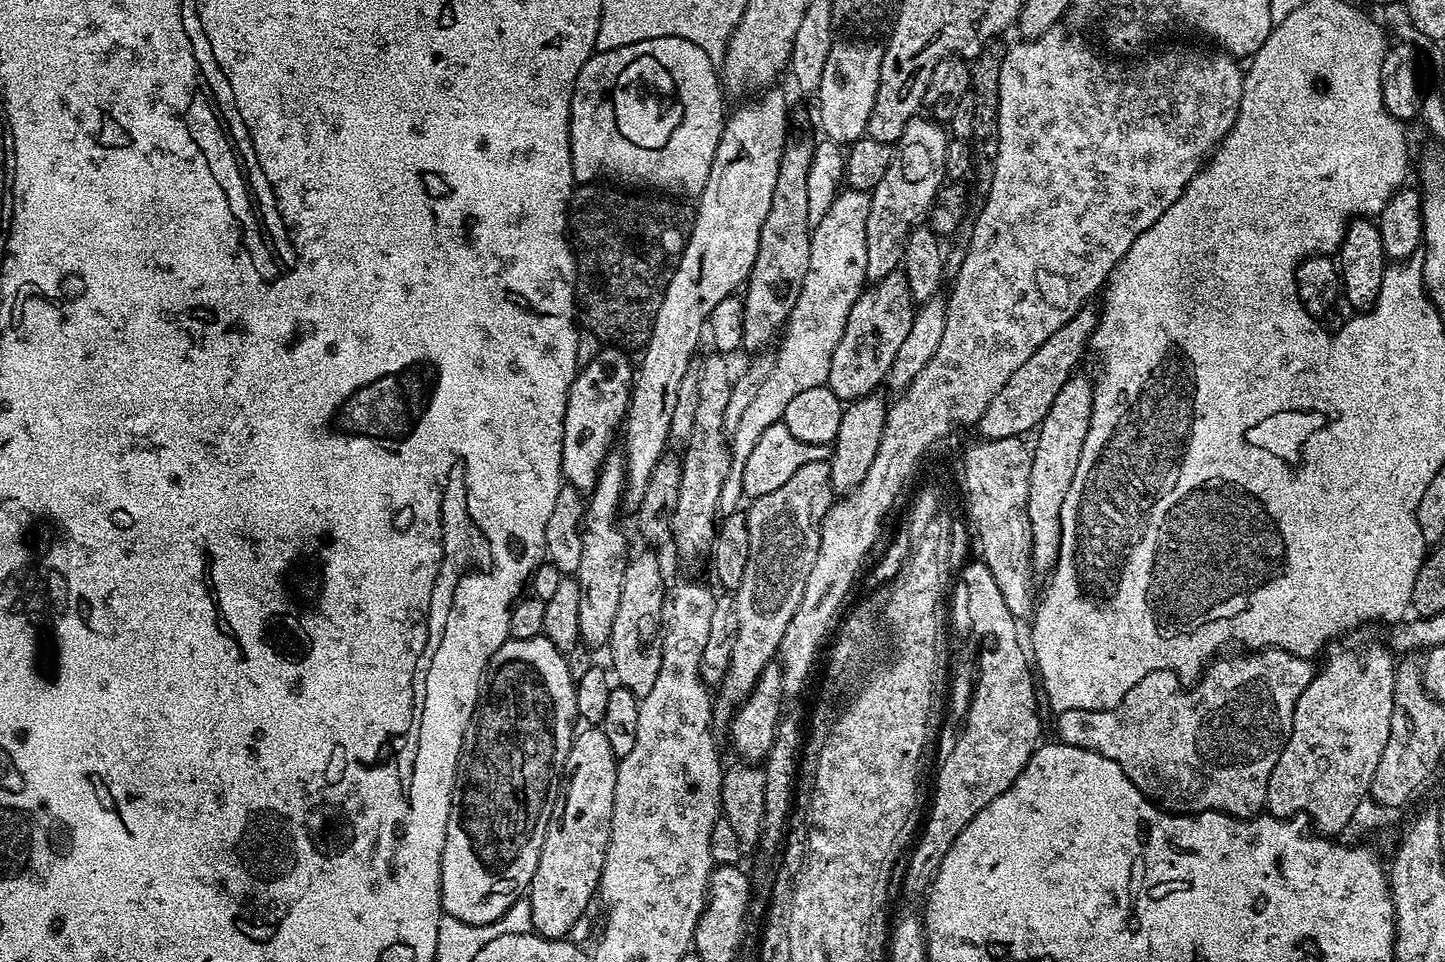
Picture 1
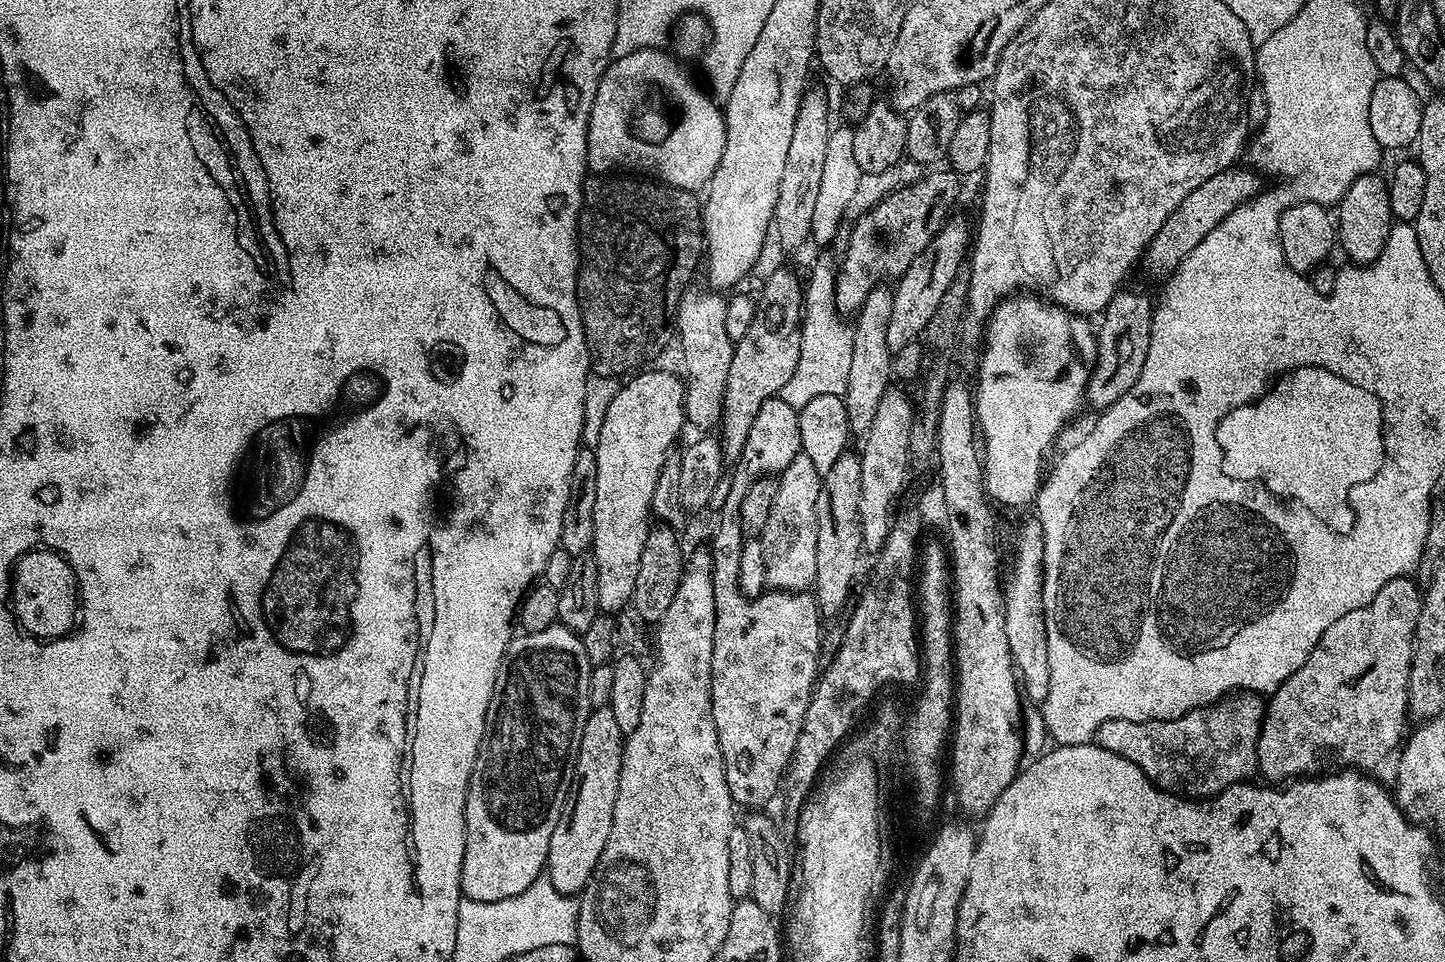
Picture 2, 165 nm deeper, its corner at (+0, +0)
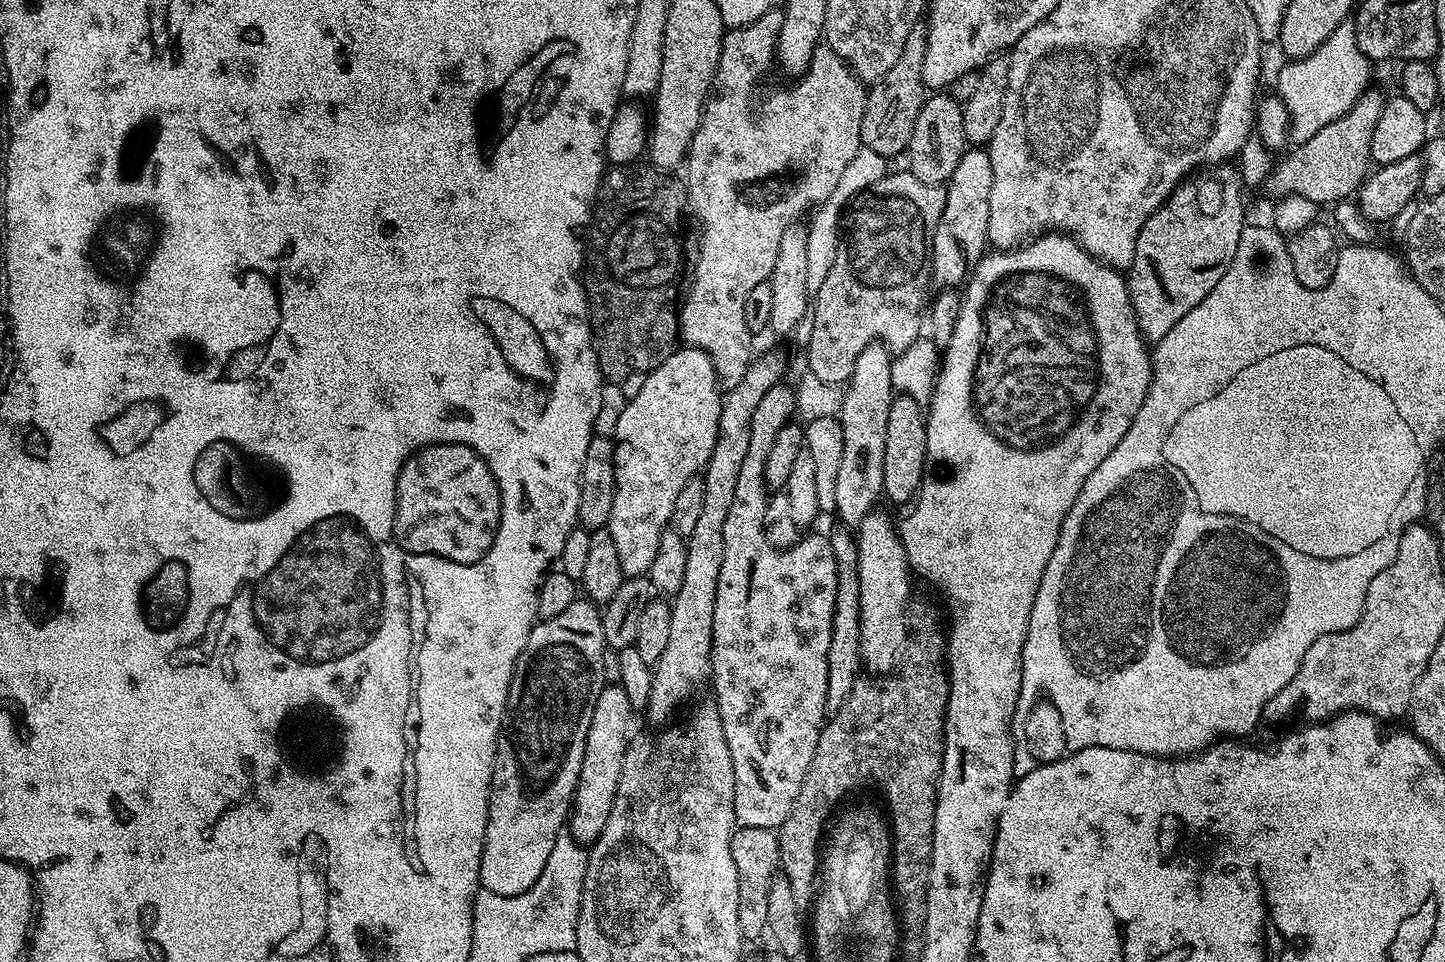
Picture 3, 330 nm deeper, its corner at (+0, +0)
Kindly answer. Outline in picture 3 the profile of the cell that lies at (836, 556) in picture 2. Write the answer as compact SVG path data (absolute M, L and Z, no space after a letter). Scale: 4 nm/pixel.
M840 530L844 532L831 533L832 549L834 550L834 562L838 566L838 594L834 602L834 622L830 630L830 654L826 654L826 709L829 713L837 712L842 706L842 702L846 702L846 698L850 698L850 690L854 690L854 682L861 675L862 665L860 663L860 595L858 594L858 550L856 549L856 537L851 531Z

